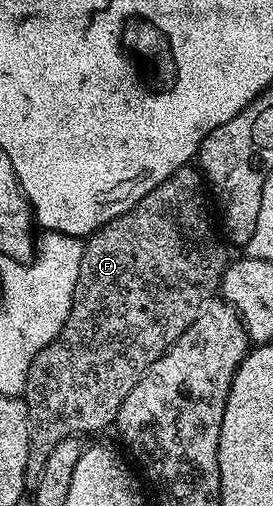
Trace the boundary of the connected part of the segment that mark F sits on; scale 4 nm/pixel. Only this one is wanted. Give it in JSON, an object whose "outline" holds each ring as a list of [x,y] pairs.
{"outline":[[[194,165],[182,166],[173,176],[169,176],[153,192],[149,192],[142,198],[136,206],[131,207],[129,212],[117,216],[112,222],[106,222],[100,230],[95,231],[86,239],[83,255],[81,256],[81,268],[77,276],[77,288],[73,292],[73,304],[69,308],[69,316],[61,328],[61,332],[37,356],[33,356],[33,364],[29,364],[29,376],[27,377],[27,388],[25,391],[25,401],[27,403],[27,423],[29,424],[29,456],[27,457],[27,477],[31,480],[38,480],[41,472],[45,468],[45,460],[49,460],[49,452],[61,444],[61,440],[66,438],[79,438],[83,434],[91,434],[94,430],[103,430],[107,425],[114,423],[119,416],[121,404],[125,404],[125,396],[133,392],[133,388],[141,380],[141,376],[159,358],[162,358],[171,345],[174,344],[197,320],[201,308],[205,303],[212,301],[211,294],[220,289],[223,281],[223,272],[229,265],[227,258],[228,247],[217,229],[216,223],[211,223],[213,214],[207,211],[207,200],[209,194],[205,189],[205,179],[202,173]]]}

